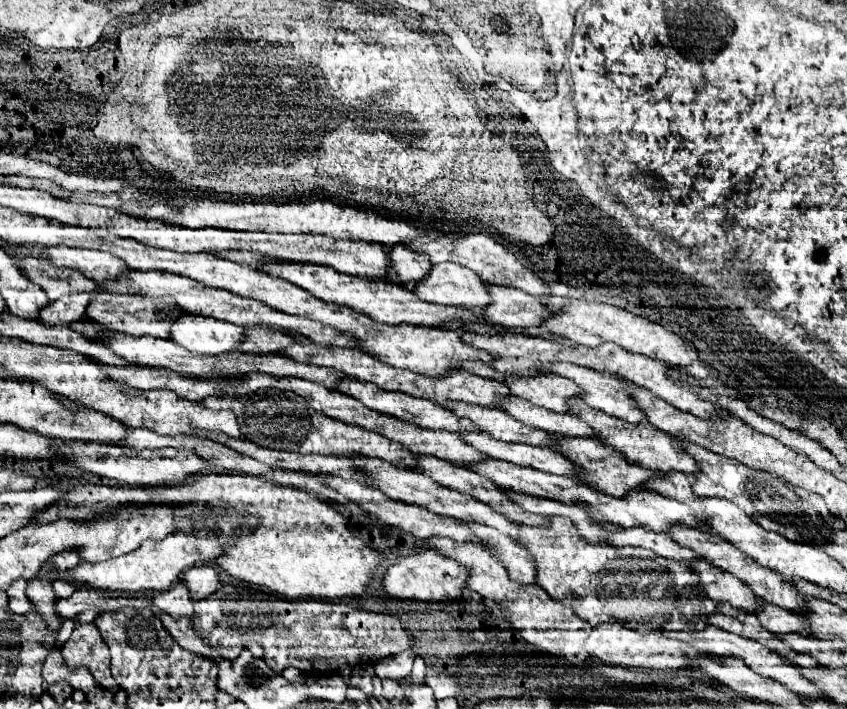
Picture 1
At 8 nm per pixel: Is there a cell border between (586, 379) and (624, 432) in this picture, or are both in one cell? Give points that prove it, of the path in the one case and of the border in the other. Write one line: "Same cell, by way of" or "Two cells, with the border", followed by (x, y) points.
Two cells, with the border (580, 397), (588, 406), (610, 414), (610, 416), (620, 418), (620, 420), (630, 422), (630, 424), (640, 425), (647, 421)

